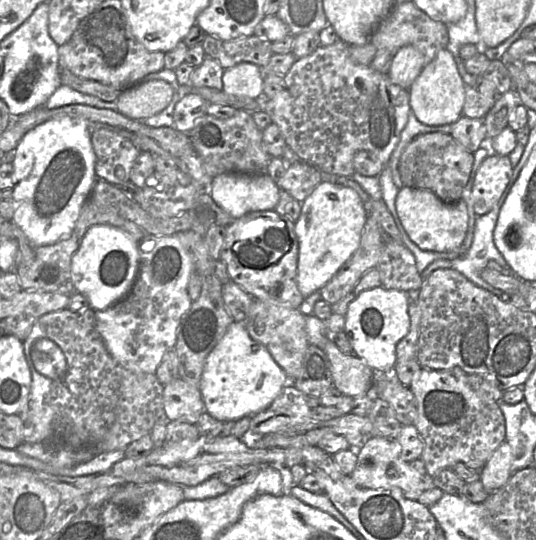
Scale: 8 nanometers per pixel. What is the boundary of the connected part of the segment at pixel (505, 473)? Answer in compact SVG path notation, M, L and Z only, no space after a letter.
M503 441L479 470L480 481L488 493L497 491L511 478L513 474L511 463L512 449Z

